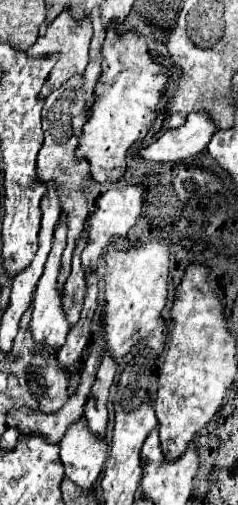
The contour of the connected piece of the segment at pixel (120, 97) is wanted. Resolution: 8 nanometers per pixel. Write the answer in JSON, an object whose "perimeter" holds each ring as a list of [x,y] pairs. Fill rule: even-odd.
{"perimeter":[[[107,31],[101,57],[101,73],[93,89],[95,103],[83,127],[77,157],[85,159],[91,165],[89,175],[97,183],[117,183],[125,173],[127,149],[137,139],[143,139],[155,121],[155,107],[165,89],[167,75],[161,71],[161,65],[157,65],[147,53],[143,37],[137,33],[117,35],[113,31]]]}

